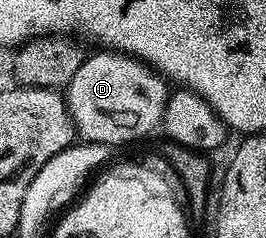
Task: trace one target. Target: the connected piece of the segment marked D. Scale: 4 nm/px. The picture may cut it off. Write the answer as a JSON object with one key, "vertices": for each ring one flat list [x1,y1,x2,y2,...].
{"vertices":[[95,51,92,55,84,56,81,67,77,67,77,75,73,75,73,79,67,84,65,90,65,100,67,103,67,110,71,116,71,121,75,124,75,132,84,142,94,143,96,145,109,145,118,147,123,145,126,141,135,141,138,137,143,137,151,128,158,126,163,119,163,112,165,111,165,103,169,96,169,82,166,77,155,72,150,65,144,65,137,57,131,57,127,53,117,53,114,51]]}

